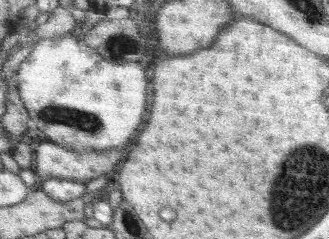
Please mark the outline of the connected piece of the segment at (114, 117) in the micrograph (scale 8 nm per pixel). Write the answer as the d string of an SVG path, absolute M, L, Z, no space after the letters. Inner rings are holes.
M75 31L60 38L39 41L27 60L20 65L17 76L21 97L31 112L33 125L43 131L50 141L82 153L104 153L126 147L138 126L144 122L150 94L144 64L146 62L114 62L113 59L104 58Z

